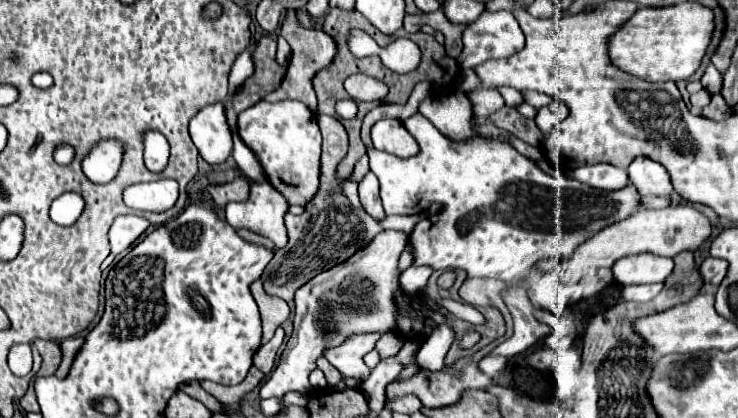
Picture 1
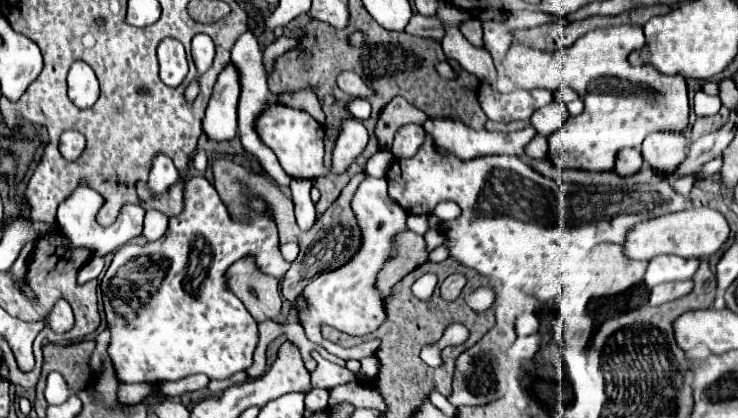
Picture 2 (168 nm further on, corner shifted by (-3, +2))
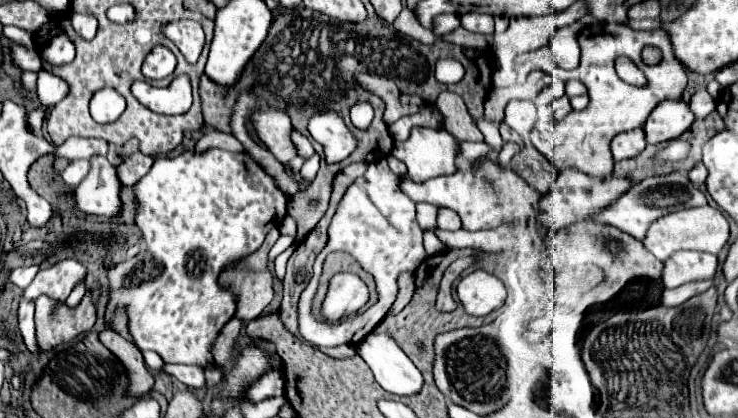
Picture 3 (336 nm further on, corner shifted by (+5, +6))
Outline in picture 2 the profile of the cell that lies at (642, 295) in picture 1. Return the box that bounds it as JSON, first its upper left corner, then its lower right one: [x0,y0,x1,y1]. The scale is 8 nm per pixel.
[649,281,693,305]

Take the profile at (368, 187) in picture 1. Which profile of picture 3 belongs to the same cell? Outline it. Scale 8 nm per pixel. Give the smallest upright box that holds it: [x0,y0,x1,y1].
[297,159,438,347]

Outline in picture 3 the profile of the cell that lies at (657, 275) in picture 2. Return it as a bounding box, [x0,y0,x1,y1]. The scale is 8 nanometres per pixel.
[661,251,717,287]

